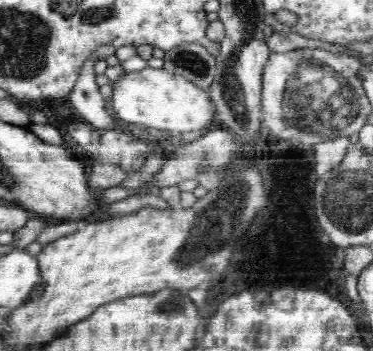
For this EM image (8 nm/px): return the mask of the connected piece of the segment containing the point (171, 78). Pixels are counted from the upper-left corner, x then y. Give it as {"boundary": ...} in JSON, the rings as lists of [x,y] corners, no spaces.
{"boundary":[[[147,65],[140,71],[125,72],[113,83],[111,109],[115,109],[116,117],[123,119],[126,128],[139,124],[169,133],[196,132],[215,122],[215,110],[208,92],[180,75],[169,73],[164,67]]]}

